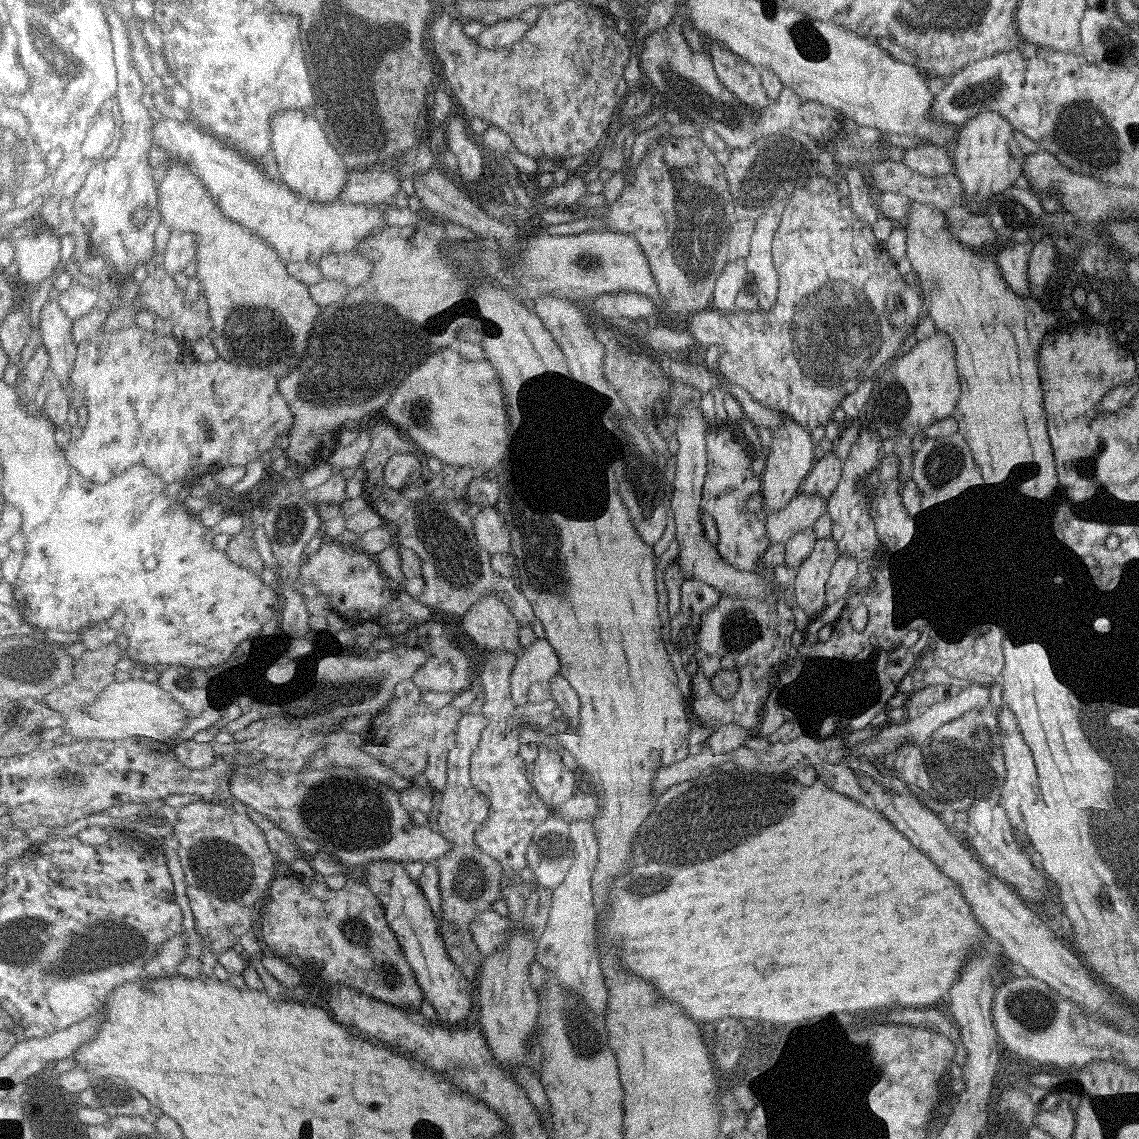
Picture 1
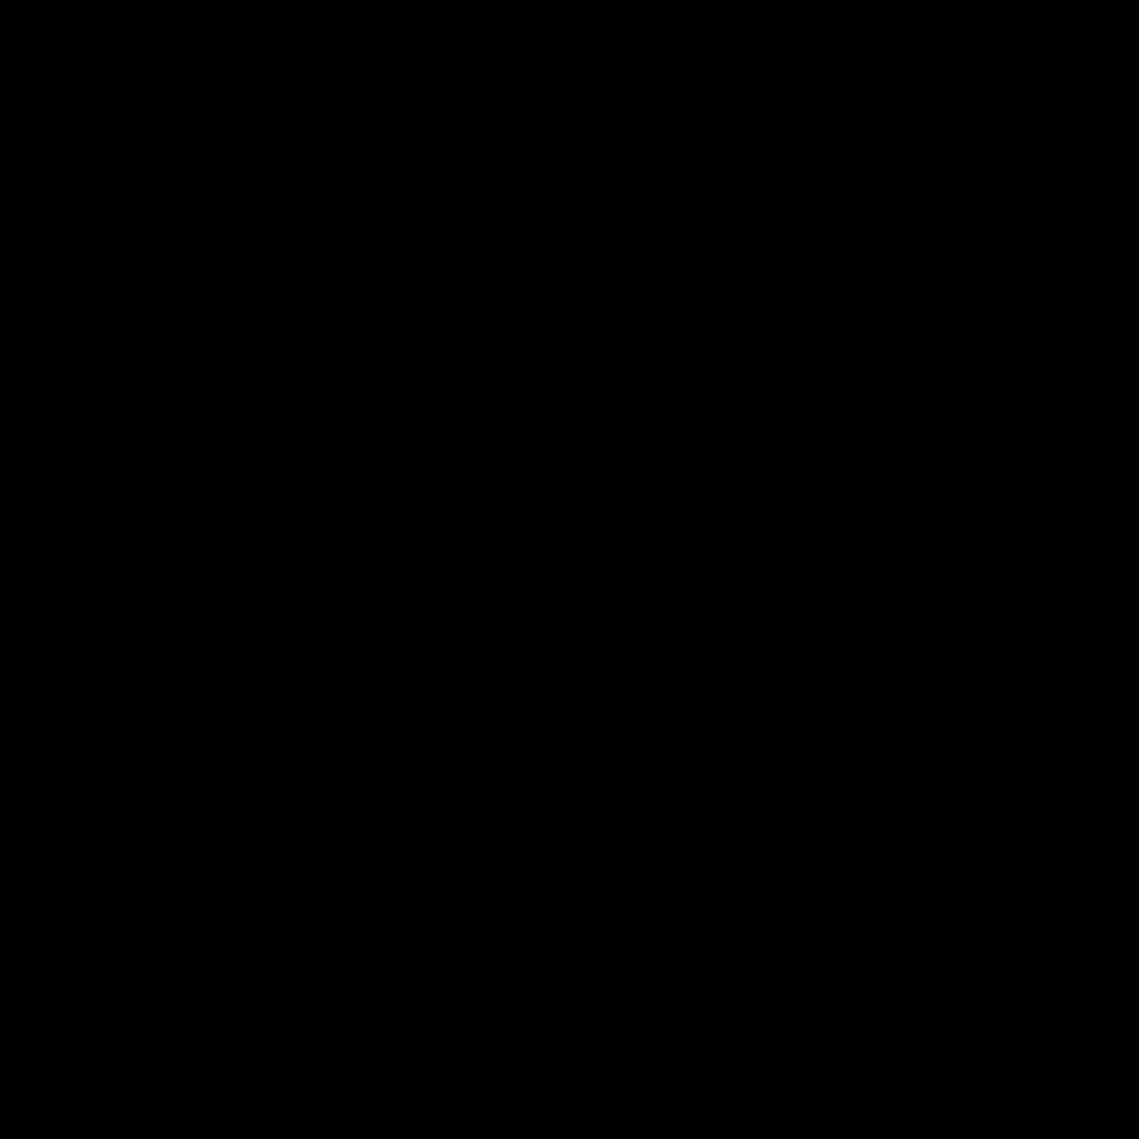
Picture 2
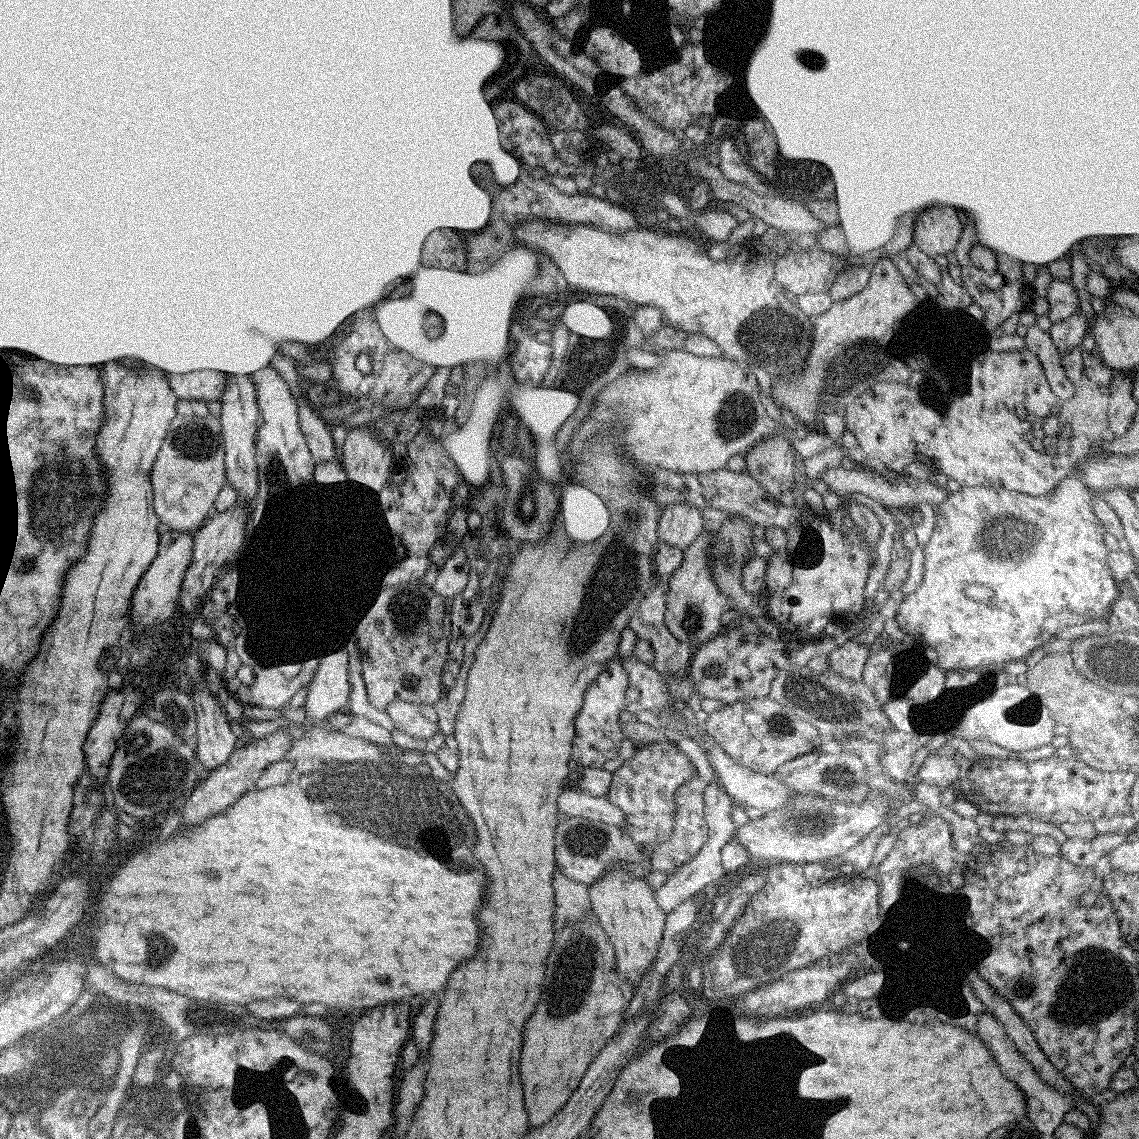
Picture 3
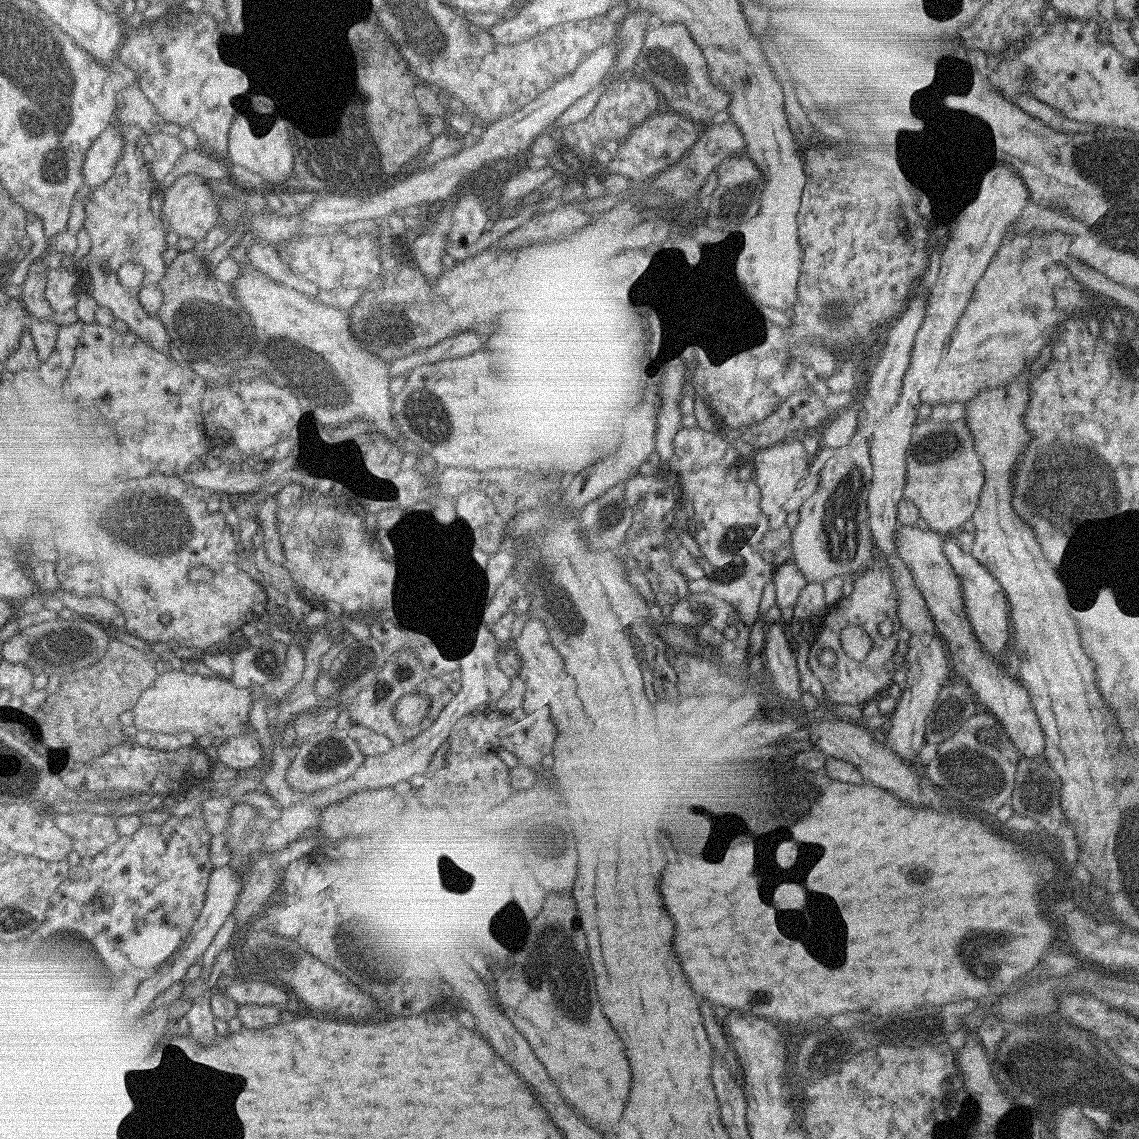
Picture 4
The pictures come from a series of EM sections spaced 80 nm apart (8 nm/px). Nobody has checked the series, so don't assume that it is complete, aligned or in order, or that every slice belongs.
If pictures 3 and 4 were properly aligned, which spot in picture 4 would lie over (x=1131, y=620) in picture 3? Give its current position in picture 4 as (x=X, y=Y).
(x=39, y=604)

